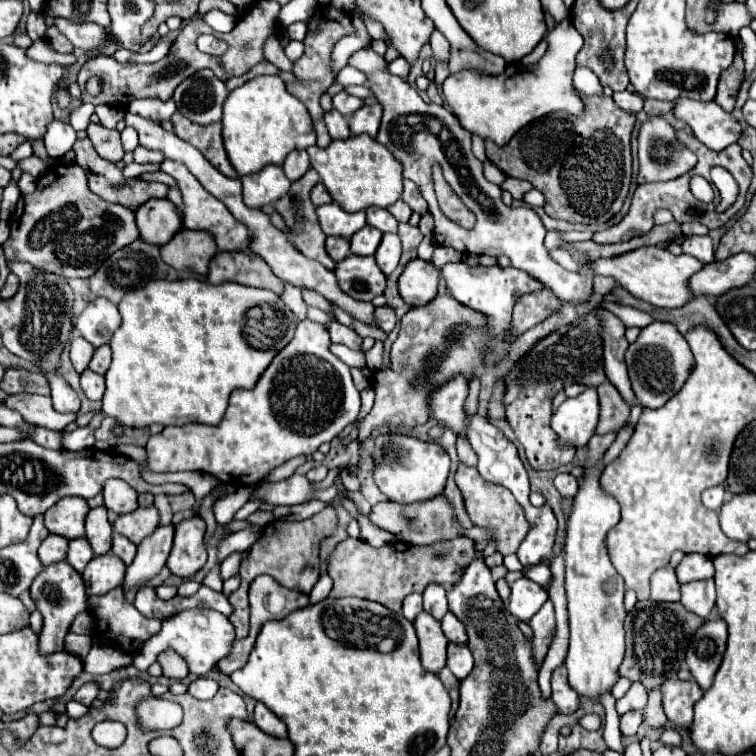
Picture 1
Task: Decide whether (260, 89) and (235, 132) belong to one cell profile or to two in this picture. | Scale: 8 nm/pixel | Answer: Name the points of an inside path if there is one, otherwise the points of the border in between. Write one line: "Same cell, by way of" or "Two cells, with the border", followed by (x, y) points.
Same cell, by way of (255, 117)

